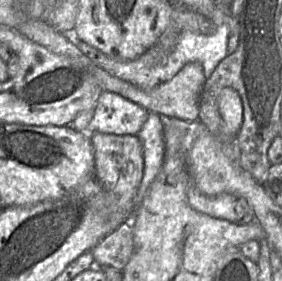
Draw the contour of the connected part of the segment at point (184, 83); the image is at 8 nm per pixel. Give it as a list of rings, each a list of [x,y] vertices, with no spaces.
[[[199,62],[186,64],[171,80],[157,85],[150,90],[143,90],[126,81],[113,77],[93,64],[87,65],[90,71],[95,71],[100,79],[103,90],[113,91],[124,98],[142,106],[151,113],[176,117],[186,121],[196,121],[199,115],[199,99],[206,81],[203,66]]]

